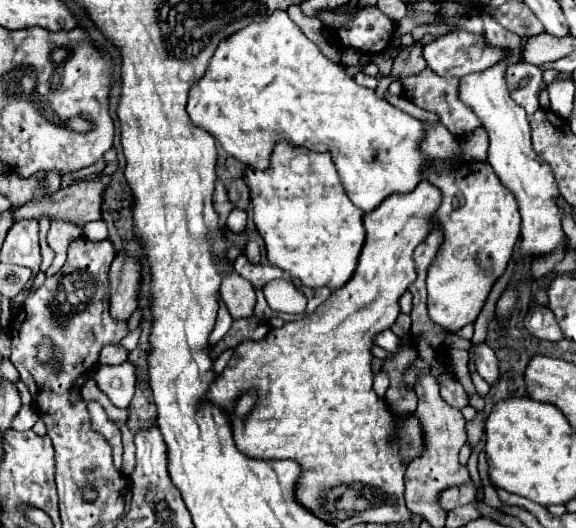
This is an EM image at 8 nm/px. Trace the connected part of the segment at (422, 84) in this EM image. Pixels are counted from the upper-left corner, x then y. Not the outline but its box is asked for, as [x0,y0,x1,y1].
[402,69,480,135]

